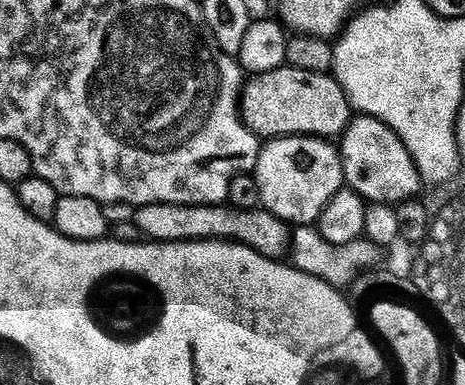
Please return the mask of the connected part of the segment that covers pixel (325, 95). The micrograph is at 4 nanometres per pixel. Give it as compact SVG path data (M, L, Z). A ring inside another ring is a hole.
M283 65L274 72L249 77L240 96L240 117L261 140L322 138L336 140L354 117L352 105L331 73L302 72Z

